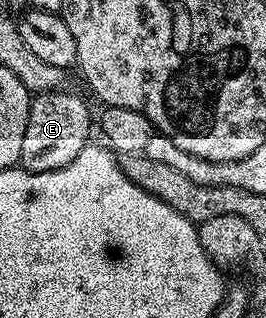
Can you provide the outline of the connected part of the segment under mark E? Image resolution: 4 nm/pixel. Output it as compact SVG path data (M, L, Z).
M67 88L56 89L52 93L38 93L32 98L30 119L26 123L26 136L22 138L22 155L19 168L31 173L58 171L74 163L78 151L90 143L88 124L94 117L88 114L88 105L76 93L68 93Z

